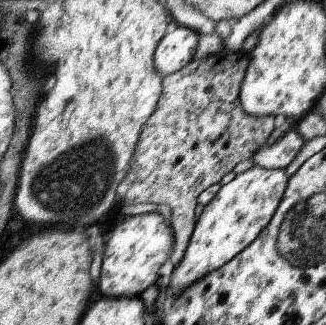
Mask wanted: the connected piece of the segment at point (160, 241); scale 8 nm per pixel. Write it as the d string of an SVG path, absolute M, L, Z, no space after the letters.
M158 212L125 218L124 222L112 229L106 242L96 287L106 297L139 297L146 288L157 284L159 269L167 260L173 240L172 227L165 224L163 216Z

